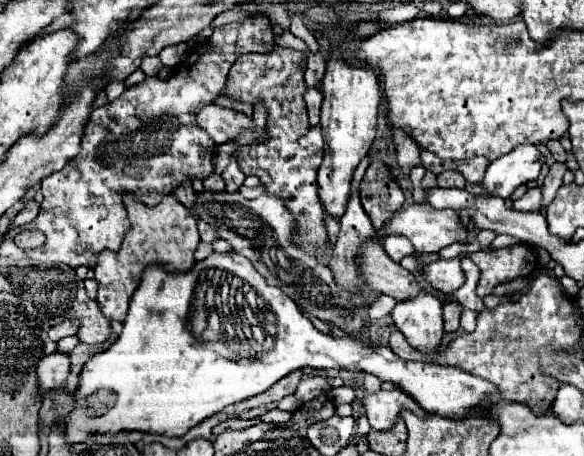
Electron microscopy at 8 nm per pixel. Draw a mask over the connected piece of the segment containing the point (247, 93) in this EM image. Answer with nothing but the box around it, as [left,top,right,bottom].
[221,47,327,247]

